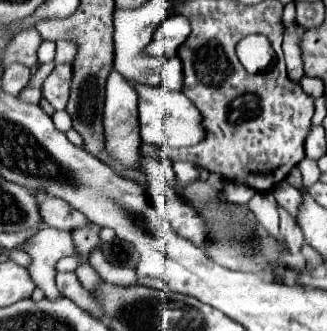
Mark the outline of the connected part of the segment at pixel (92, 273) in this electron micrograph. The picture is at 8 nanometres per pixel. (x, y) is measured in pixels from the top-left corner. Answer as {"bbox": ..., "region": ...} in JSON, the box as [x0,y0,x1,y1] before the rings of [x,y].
{"bbox":[76,262,100,290],"region":[[[84,262],[84,264],[76,270],[76,276],[78,276],[80,284],[82,284],[86,290],[94,290],[94,288],[100,284],[100,276],[96,274],[96,270],[94,270],[88,262]]]}

